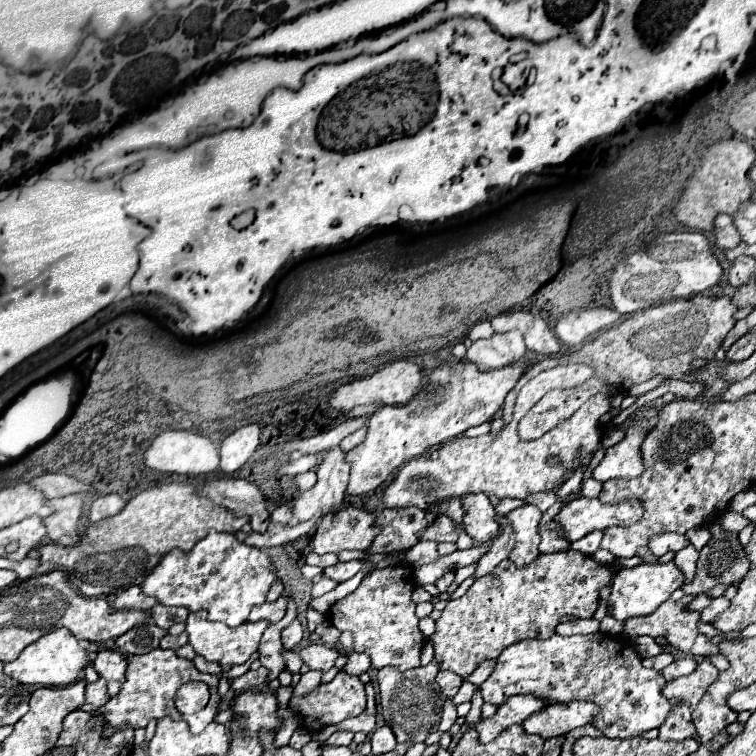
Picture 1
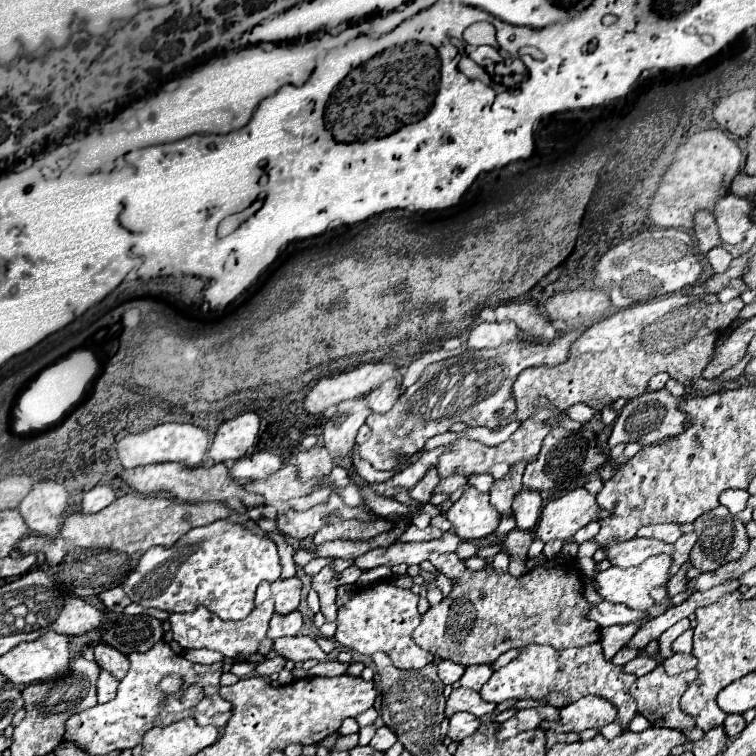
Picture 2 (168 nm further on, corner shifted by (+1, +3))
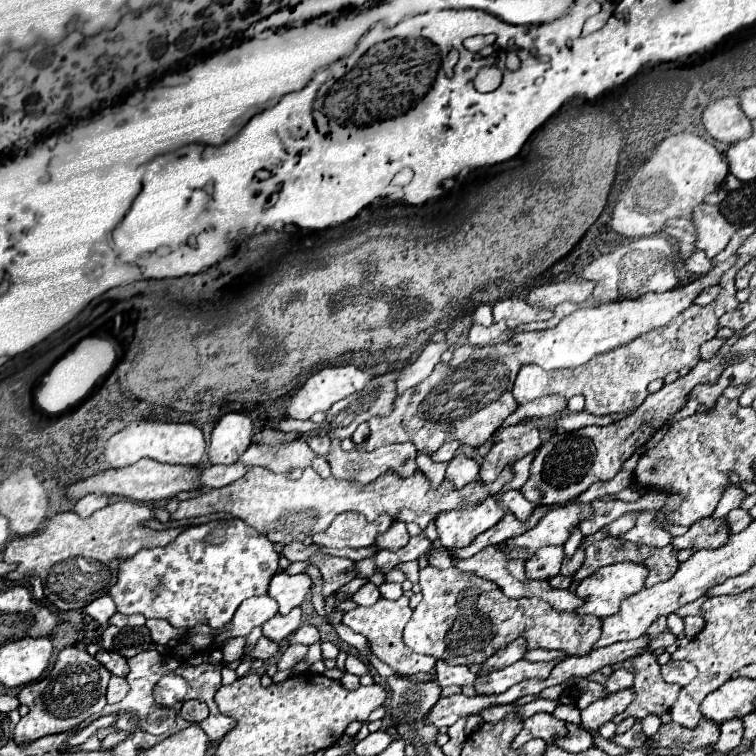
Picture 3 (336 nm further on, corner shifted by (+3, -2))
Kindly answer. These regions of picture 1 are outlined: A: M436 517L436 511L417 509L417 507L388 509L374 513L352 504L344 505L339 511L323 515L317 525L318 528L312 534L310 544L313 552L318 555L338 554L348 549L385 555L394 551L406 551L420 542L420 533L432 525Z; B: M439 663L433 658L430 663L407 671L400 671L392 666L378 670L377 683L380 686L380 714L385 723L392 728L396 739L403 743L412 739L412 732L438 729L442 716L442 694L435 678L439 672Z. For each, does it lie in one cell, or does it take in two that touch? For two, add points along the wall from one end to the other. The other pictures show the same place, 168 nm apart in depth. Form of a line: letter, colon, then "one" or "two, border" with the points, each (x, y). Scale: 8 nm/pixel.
A: two, border (375, 513), (375, 522), (380, 529), (371, 540), (371, 545), (367, 551)
B: one

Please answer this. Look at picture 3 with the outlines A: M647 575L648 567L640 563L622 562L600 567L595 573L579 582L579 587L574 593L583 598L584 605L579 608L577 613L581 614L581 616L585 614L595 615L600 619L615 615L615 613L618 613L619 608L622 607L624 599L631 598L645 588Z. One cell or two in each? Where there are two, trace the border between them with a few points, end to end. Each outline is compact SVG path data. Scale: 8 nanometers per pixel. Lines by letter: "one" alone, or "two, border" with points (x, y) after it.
A: one

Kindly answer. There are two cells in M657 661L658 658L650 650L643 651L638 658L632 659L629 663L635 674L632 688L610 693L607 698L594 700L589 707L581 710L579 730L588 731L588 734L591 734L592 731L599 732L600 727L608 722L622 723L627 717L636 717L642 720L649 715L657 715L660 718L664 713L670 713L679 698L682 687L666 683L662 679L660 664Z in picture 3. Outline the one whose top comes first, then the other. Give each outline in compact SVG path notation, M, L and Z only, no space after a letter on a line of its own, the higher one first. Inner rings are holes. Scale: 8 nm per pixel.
M650 650L643 651L638 658L632 659L629 664L634 670L634 699L631 704L612 719L615 724L622 723L627 717L636 717L639 720L649 715L661 717L670 713L675 706L682 687L666 683L661 677L658 658Z
M629 688L610 693L607 698L594 700L589 707L581 710L581 724L579 730L599 732L605 723L620 715L634 699L634 689Z

